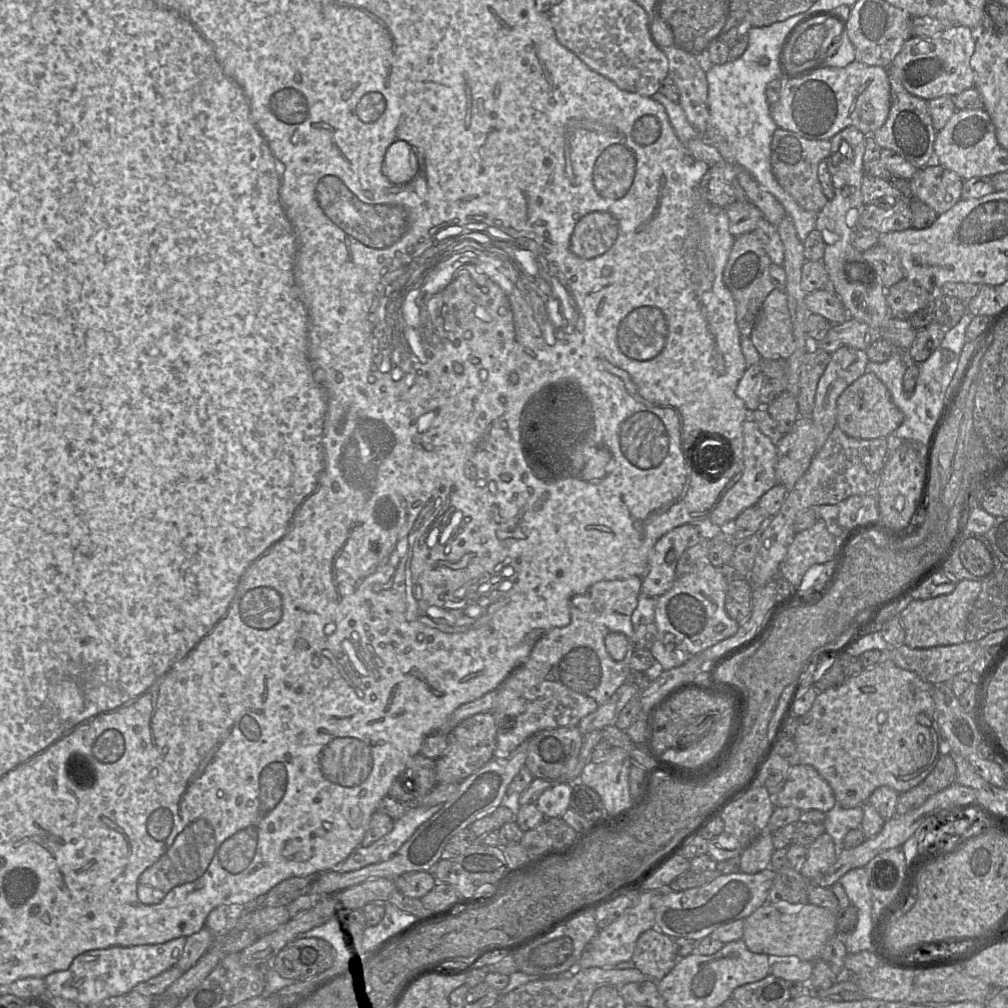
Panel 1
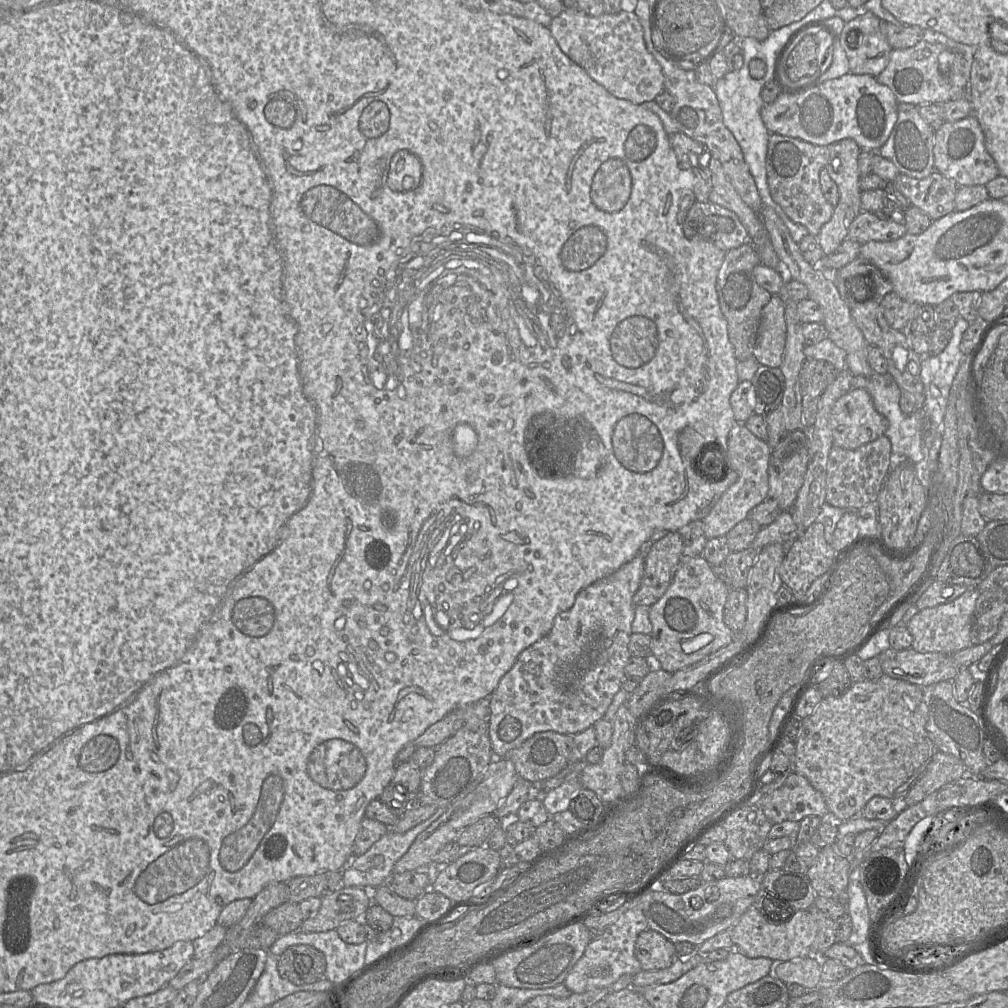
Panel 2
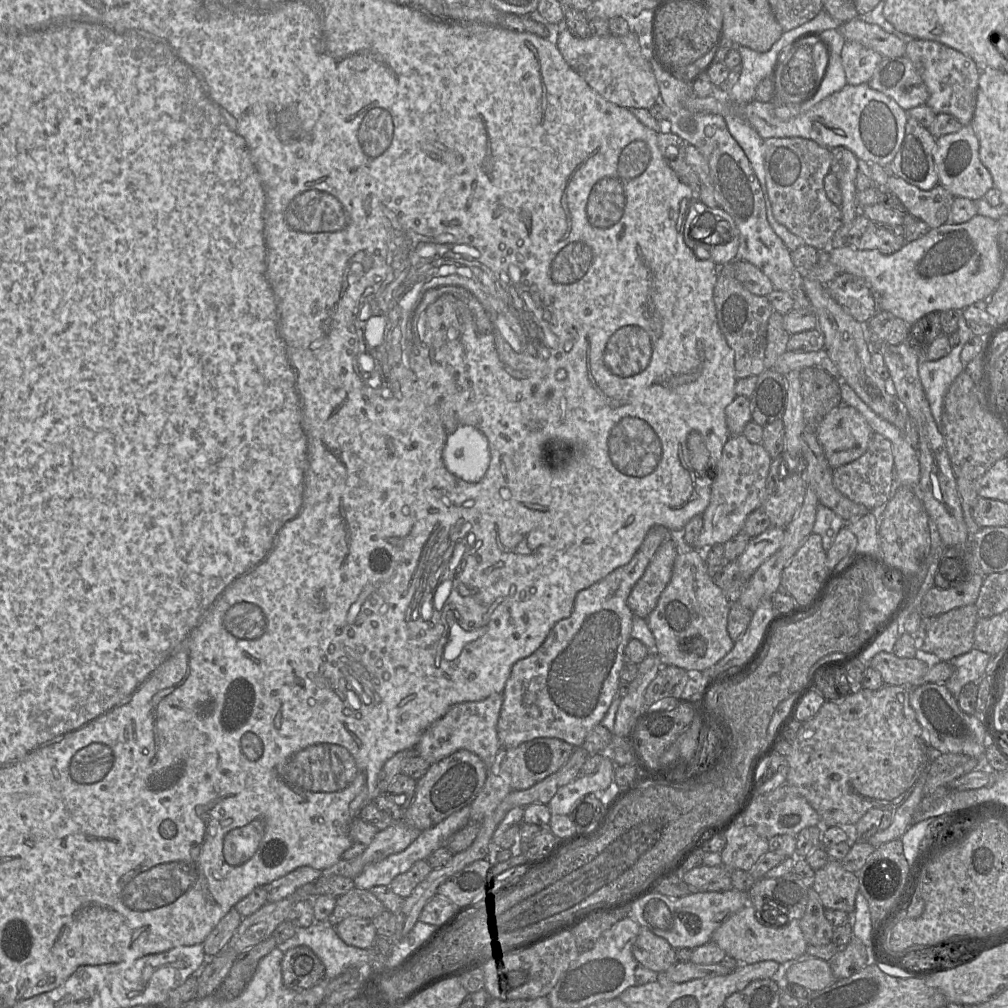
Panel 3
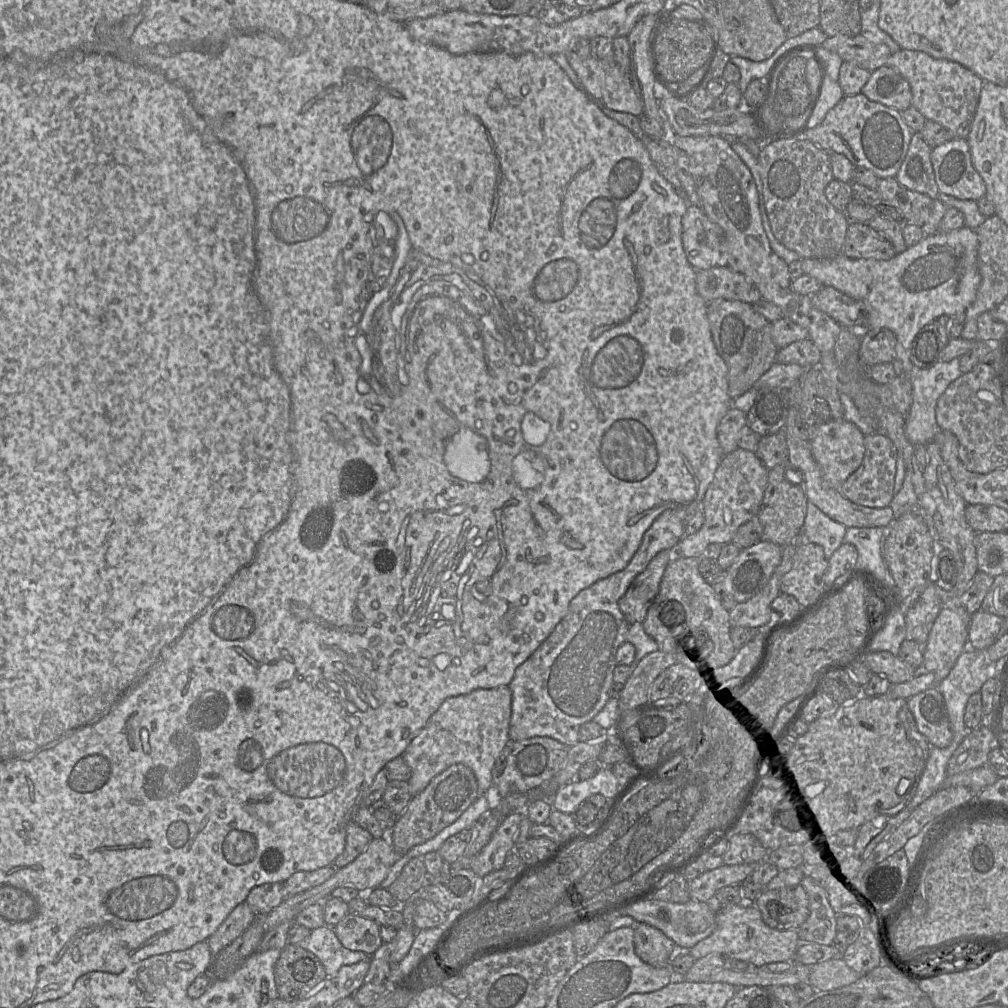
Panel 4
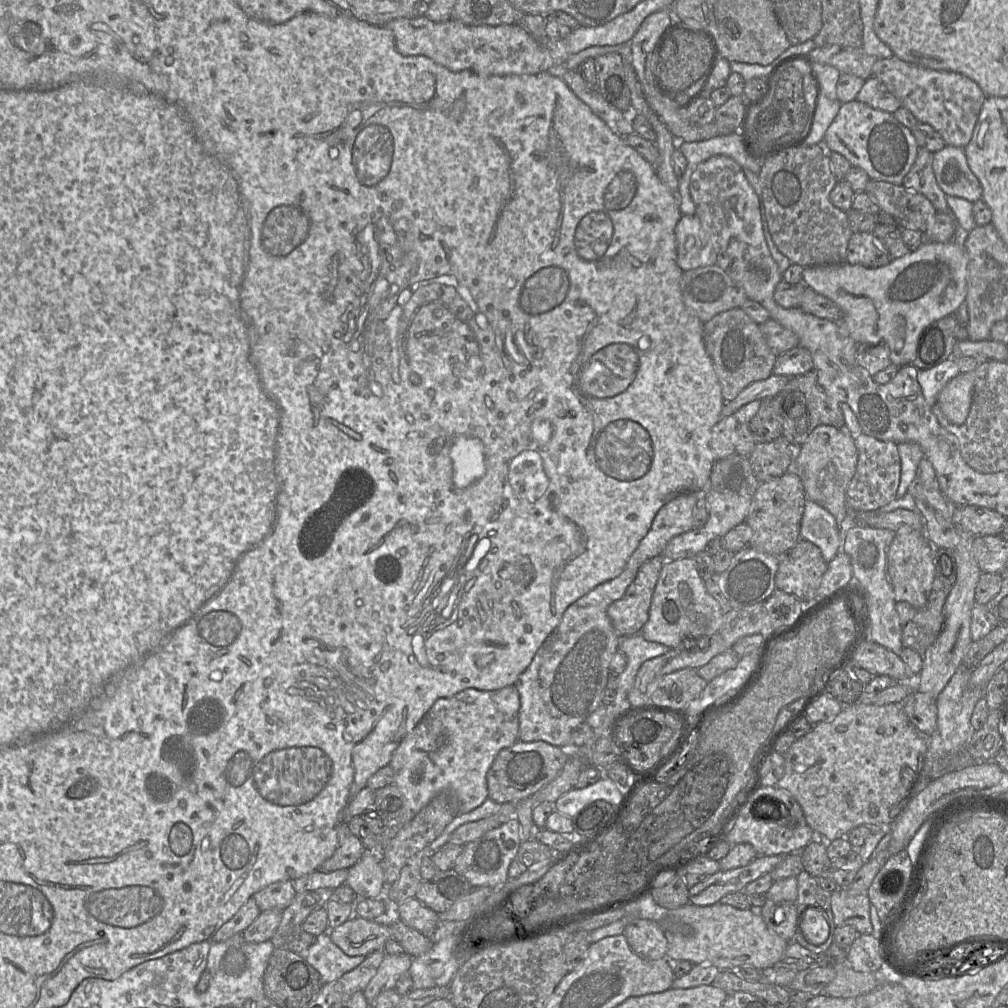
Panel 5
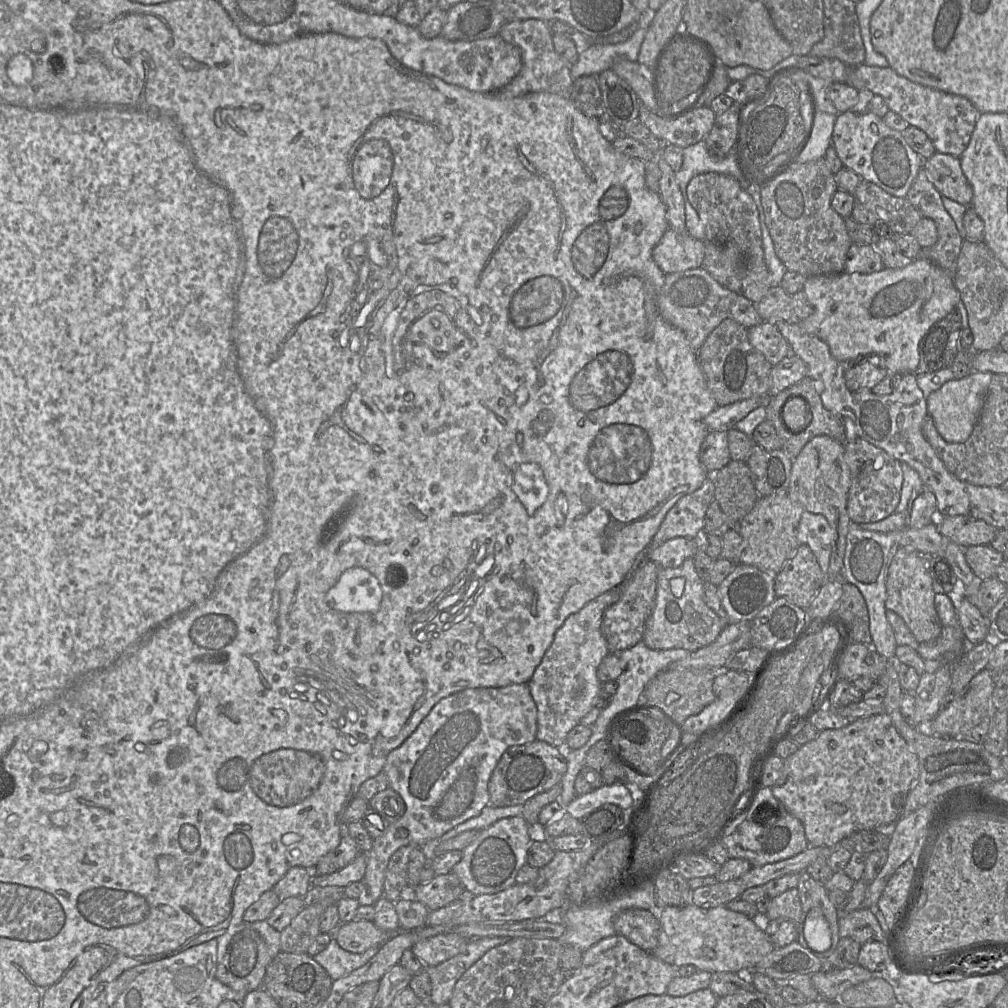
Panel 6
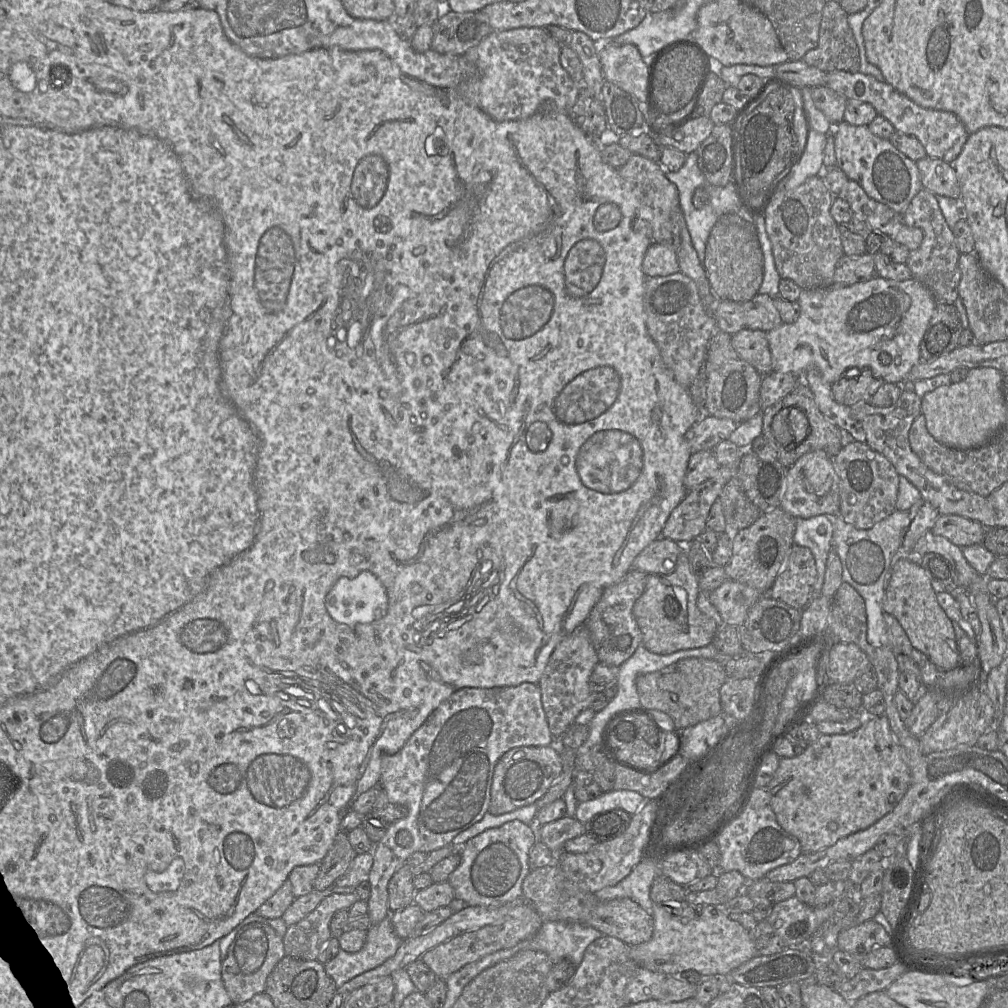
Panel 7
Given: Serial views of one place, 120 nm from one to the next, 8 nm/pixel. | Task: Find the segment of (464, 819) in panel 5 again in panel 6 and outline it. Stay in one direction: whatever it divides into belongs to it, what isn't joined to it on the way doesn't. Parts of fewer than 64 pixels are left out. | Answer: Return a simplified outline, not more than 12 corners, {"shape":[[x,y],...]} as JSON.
{"shape":[[489,804],[478,816],[458,824],[439,840],[482,830],[502,818],[522,816],[523,805]]}

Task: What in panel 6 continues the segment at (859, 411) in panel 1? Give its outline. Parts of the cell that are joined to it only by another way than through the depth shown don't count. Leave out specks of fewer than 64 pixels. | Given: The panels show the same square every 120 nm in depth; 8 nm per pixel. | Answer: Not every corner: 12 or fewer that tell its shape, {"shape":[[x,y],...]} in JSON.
{"shape":[[811,439],[787,492],[833,530],[827,579],[842,578],[851,485],[844,443]]}

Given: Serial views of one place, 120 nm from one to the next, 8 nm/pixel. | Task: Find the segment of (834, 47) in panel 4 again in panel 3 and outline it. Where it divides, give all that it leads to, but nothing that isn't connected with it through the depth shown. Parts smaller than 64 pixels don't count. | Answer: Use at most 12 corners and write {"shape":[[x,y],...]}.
{"shape":[[860,16],[838,30],[883,57],[905,54],[907,43]]}

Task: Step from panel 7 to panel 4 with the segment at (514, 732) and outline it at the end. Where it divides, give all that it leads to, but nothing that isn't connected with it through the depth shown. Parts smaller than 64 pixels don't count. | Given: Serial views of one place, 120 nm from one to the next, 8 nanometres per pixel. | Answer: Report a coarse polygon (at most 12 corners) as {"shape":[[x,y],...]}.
{"shape":[[511,690],[445,699],[401,755],[411,795],[458,763],[492,794]]}

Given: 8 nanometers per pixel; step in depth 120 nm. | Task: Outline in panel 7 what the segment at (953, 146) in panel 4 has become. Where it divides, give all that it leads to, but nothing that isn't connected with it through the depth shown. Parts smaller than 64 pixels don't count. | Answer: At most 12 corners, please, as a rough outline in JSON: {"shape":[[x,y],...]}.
{"shape":[[928,156],[916,164],[924,189],[960,199],[952,164]]}

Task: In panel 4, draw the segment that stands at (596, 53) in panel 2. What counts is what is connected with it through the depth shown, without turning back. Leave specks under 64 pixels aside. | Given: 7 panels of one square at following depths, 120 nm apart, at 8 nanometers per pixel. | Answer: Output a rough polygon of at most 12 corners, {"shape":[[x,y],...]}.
{"shape":[[567,52],[583,90],[638,117],[644,104],[615,61]]}

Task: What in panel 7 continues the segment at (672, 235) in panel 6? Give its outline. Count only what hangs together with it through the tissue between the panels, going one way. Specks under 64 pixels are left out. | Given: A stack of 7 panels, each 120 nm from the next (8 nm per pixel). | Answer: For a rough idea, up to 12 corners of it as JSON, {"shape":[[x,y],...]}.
{"shape":[[652,243],[642,262],[646,277],[680,271],[672,243]]}

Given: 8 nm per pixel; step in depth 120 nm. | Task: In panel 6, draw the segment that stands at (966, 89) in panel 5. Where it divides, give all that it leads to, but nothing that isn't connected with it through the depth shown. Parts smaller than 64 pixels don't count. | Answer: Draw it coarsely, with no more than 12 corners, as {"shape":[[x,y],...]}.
{"shape":[[891,67],[851,68],[846,83],[883,98],[960,157],[980,113],[965,97],[910,81]]}

